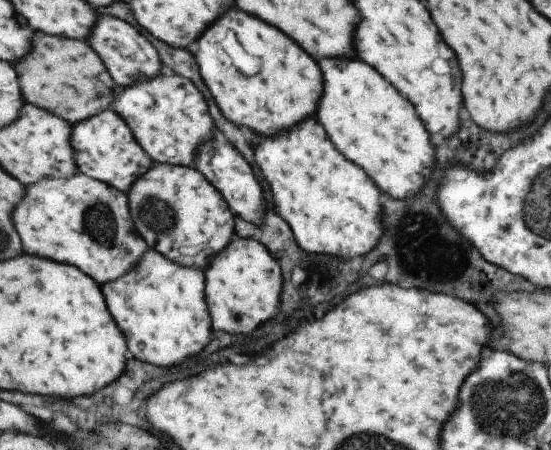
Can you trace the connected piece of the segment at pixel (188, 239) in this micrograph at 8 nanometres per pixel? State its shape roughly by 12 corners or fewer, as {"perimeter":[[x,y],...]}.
{"perimeter":[[154,163],[128,194],[138,232],[206,269],[237,238],[196,167]]}

